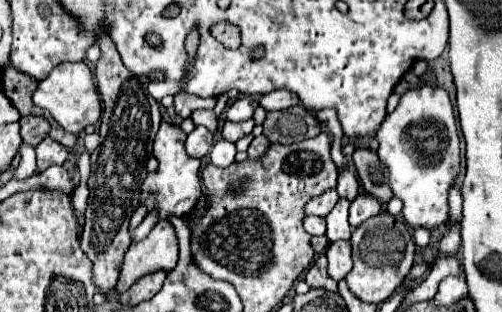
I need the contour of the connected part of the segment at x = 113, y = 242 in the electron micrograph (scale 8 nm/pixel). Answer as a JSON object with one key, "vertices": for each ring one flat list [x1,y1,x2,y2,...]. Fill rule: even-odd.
{"vertices":[[108,36,98,38,102,58,96,64,98,92,104,102,104,112,100,120,100,146,92,152,92,172,88,180,90,196,86,208,86,224,82,230,82,250,92,260,94,284,98,290,108,294,114,290,122,258,132,242,128,232,128,222,132,212,138,208,144,176,148,176,146,162,152,156,152,140,162,122,158,102,148,96,148,90,126,70,112,40]]}

